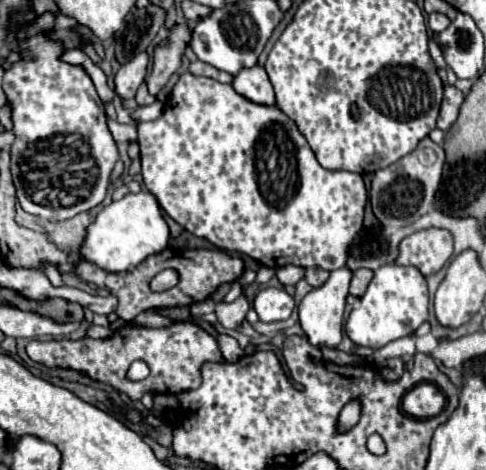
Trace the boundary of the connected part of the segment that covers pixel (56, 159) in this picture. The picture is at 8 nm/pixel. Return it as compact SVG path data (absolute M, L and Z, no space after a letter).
M44 14L36 18L26 32L20 32L22 60L12 64L4 74L4 92L12 104L12 122L16 142L10 146L12 154L12 176L16 186L16 198L24 212L44 220L68 220L80 212L98 206L108 190L110 172L118 162L116 142L106 126L106 114L102 100L98 98L90 76L80 66L70 66L58 56L64 52L60 42L52 42L46 32L52 30L54 16Z

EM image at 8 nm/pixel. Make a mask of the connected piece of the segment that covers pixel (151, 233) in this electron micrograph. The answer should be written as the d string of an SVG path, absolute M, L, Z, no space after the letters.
M152 192L128 194L118 202L102 208L94 224L90 224L80 254L108 272L134 270L146 256L158 254L168 246L170 230L164 220L158 198Z

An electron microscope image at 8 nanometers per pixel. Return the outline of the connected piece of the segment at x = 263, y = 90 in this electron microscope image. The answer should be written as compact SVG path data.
M254 66L254 68L248 68L248 70L242 70L234 82L232 82L232 88L248 98L250 102L254 104L262 104L262 106L274 106L274 88L266 76L266 70L260 68L260 66Z

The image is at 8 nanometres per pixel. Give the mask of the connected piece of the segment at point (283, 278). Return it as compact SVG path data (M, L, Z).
M291 264L276 270L276 276L278 276L278 280L280 280L280 284L282 284L282 286L290 286L290 284L296 284L300 278L304 278L304 274L304 268Z

